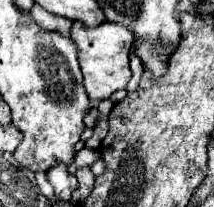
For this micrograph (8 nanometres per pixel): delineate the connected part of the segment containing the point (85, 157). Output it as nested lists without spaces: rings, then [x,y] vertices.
[[[82,148],[82,150],[76,154],[76,160],[70,164],[70,172],[74,174],[74,172],[76,172],[78,168],[82,168],[82,166],[92,166],[96,158],[98,158],[98,152],[96,152],[96,150]]]

